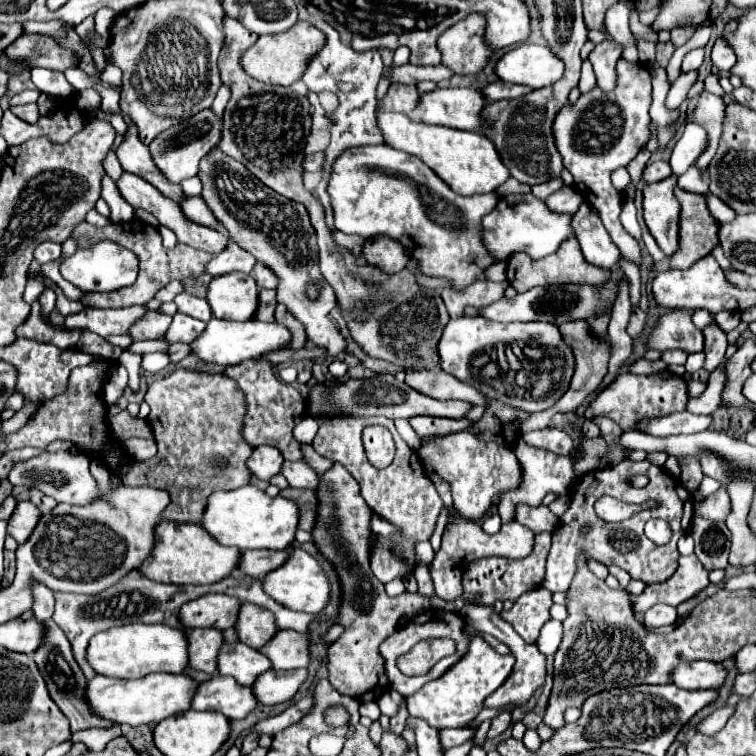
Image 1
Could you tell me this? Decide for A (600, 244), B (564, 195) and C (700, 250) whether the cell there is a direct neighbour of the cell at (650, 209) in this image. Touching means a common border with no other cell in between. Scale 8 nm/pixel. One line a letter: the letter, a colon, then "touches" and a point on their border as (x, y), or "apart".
A: apart
B: apart
C: touches (678, 220)

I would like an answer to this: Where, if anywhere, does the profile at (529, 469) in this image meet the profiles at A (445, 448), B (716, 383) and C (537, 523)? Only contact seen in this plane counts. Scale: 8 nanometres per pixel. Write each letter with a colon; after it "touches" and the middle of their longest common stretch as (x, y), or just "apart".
A: touches (522, 472)
B: apart
C: touches (525, 503)

